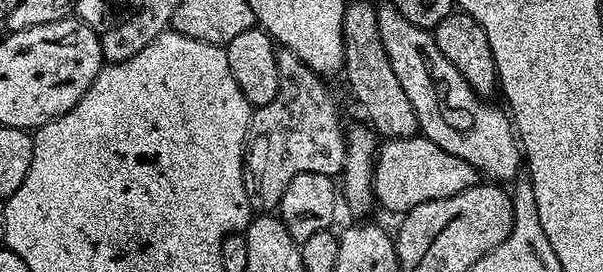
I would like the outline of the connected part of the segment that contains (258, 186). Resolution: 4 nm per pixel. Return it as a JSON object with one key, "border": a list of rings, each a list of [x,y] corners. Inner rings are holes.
{"border":[[[284,48],[277,51],[279,64],[279,92],[275,92],[275,100],[271,104],[256,107],[249,120],[249,137],[245,139],[245,191],[249,207],[254,212],[273,212],[283,200],[283,192],[287,192],[287,184],[295,180],[295,176],[303,176],[303,172],[319,172],[330,176],[340,175],[345,168],[345,136],[346,127],[341,127],[341,110],[329,91],[324,77],[316,74],[295,52]]]}

